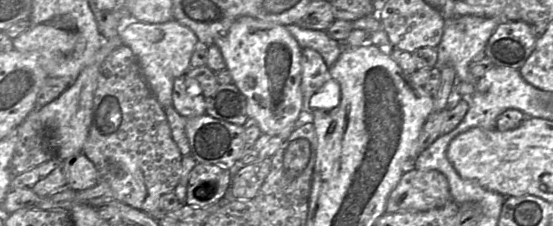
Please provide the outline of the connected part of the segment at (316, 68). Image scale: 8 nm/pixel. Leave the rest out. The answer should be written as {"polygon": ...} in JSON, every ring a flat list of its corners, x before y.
{"polygon":[[311,48,302,49,301,66,302,111,312,114,314,109,311,107,311,99,330,78,329,67,320,53]]}

